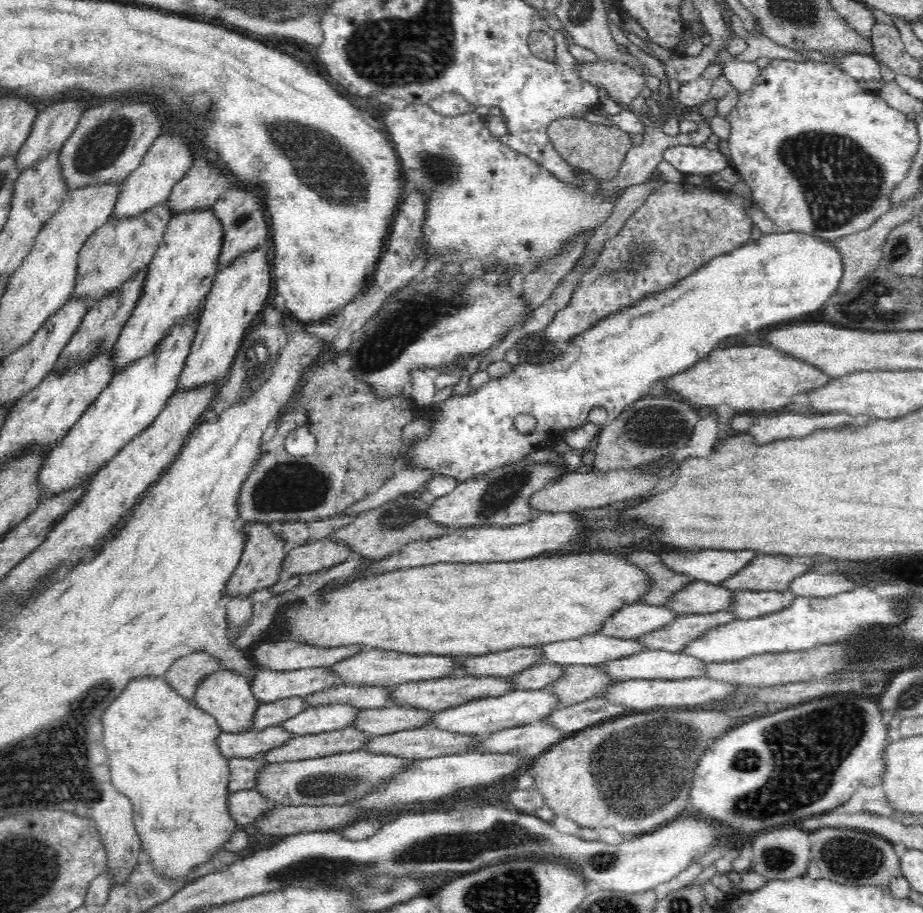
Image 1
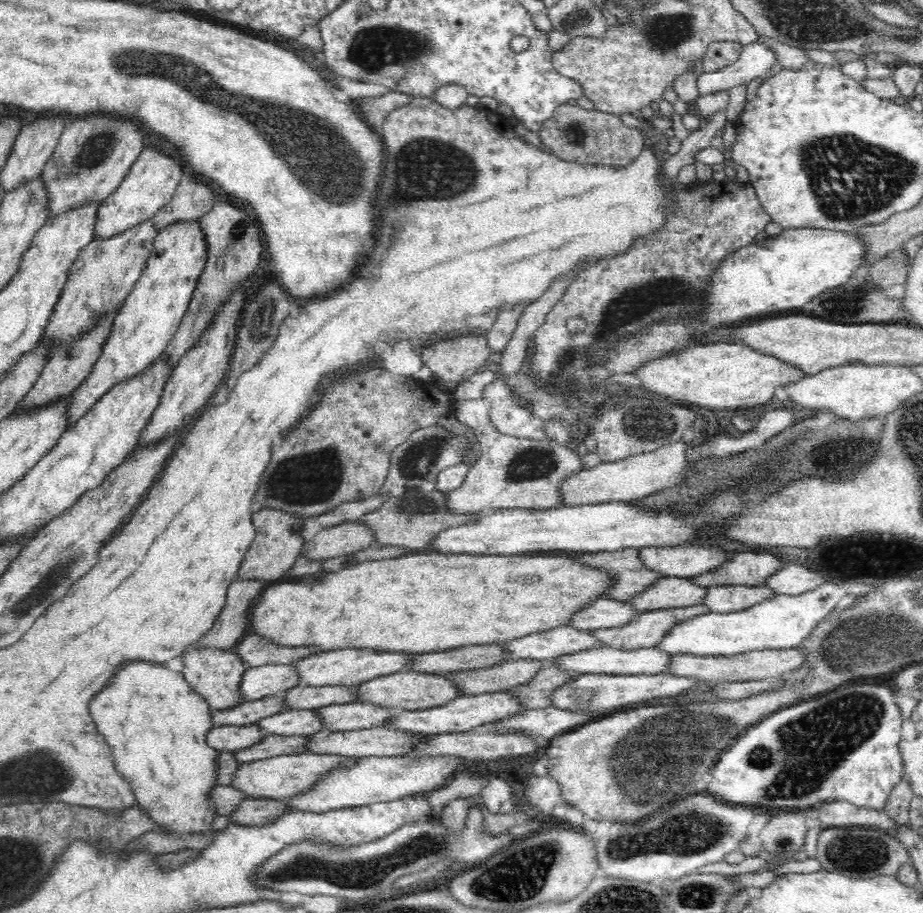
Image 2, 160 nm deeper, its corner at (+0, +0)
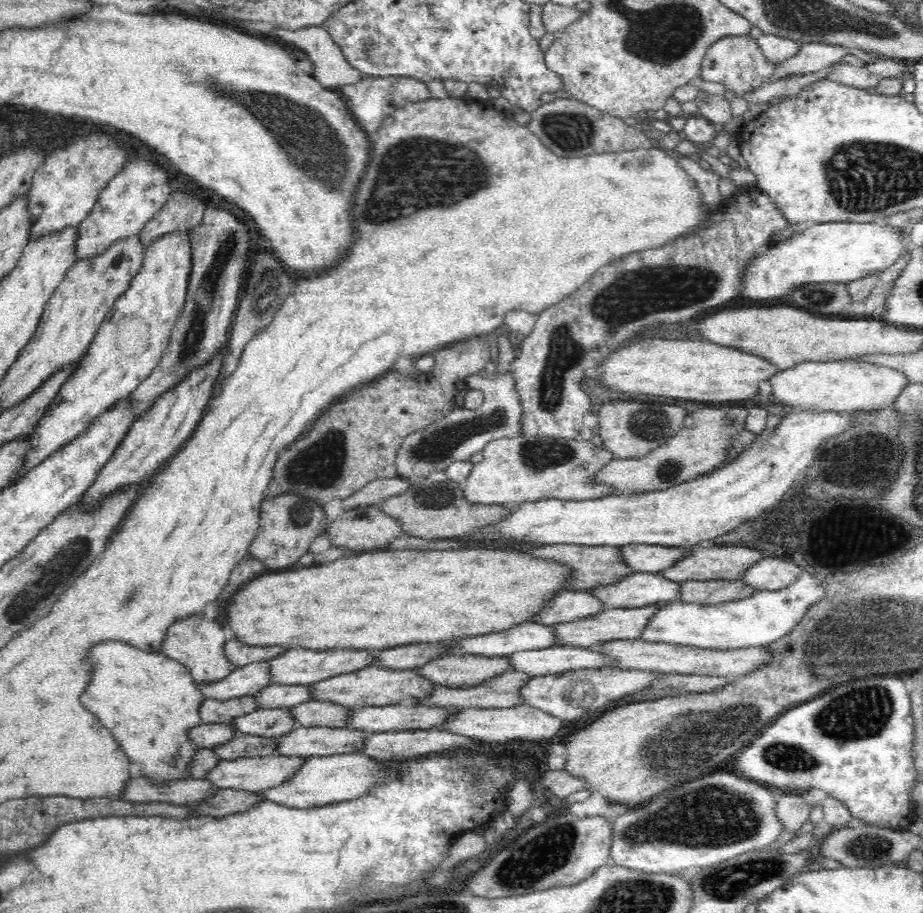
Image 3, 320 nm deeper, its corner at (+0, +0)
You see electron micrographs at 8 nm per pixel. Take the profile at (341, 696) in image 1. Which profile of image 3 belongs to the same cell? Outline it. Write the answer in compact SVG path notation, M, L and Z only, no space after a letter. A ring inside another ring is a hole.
M268 685L254 696L257 708L292 708L311 698L311 690L307 685Z

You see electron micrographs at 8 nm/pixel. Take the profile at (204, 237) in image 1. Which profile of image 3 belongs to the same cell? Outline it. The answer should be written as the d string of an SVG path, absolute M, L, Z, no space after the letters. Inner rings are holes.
M188 230L168 232L147 247L141 270L130 288L113 304L108 318L89 344L78 370L60 388L53 406L30 433L33 434L31 438L35 438L32 442L34 448L30 450L27 462L14 482L82 434L95 417L106 413L123 398L130 398L134 390L150 376L168 348L174 325L185 303L192 270L192 241L189 240Z

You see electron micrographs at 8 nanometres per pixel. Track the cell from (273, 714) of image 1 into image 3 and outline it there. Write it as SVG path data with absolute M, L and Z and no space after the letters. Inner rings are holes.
M241 696L228 700L205 699L200 715L204 724L229 723L234 718L244 716L258 709L253 696Z

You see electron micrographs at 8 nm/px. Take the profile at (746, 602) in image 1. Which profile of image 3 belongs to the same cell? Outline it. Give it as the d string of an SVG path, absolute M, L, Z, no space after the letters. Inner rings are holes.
M711 580L711 581L690 581L682 583L680 599L687 603L699 605L713 605L720 603L737 602L740 599L749 598L750 595L758 592L753 585L744 584L741 580Z

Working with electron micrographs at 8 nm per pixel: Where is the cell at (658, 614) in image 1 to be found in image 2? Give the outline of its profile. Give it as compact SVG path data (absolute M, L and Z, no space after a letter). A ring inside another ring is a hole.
M600 598L574 616L572 624L578 630L591 631L599 628L616 628L628 624L638 613L633 606L616 599Z

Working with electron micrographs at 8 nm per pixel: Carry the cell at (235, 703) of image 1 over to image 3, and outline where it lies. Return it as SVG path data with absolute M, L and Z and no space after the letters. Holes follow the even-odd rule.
M202 616L202 620L186 620L186 624L178 624L178 628L174 628L174 632L170 632L170 640L166 640L166 648L162 648L162 655L168 659L172 659L182 663L184 667L191 673L196 684L214 684L221 682L233 674L235 669L232 661L225 655L225 644L230 636L227 627L220 621L206 620L206 616Z

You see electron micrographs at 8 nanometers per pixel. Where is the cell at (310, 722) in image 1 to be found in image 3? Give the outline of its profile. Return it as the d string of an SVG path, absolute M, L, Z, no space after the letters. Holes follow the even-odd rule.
M261 708L229 722L238 734L280 737L298 728L289 709Z

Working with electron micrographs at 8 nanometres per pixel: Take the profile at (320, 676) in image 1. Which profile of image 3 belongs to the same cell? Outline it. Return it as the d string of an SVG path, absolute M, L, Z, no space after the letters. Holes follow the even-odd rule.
M258 661L233 670L233 674L214 684L198 684L206 699L228 700L241 696L254 696L262 688L272 685L269 682L270 668L267 661Z

